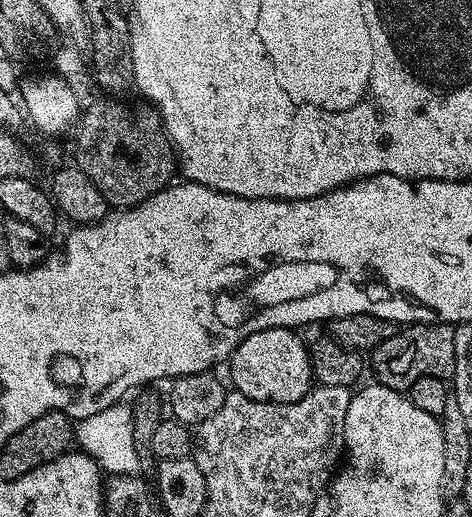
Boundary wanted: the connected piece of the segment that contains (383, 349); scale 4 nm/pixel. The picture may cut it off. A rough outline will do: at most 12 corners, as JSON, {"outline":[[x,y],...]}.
{"outline":[[409,324],[370,353],[375,383],[407,393],[456,375],[451,324]]}

